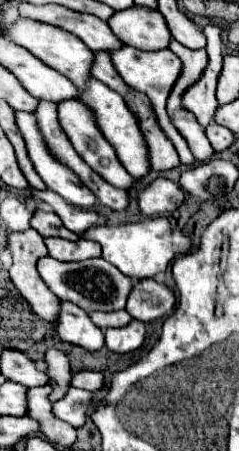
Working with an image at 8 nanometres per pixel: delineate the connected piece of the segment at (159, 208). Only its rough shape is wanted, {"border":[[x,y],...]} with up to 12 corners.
{"border":[[156,179],[138,195],[144,215],[164,215],[184,203],[170,179]]}

